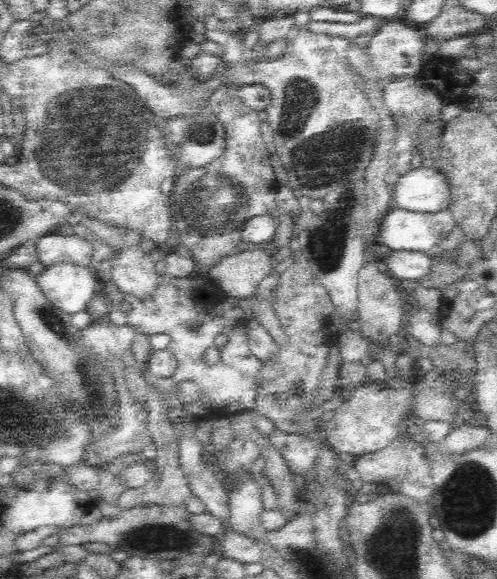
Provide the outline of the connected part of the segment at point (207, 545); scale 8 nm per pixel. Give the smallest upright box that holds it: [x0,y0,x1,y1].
[60,505,218,559]

